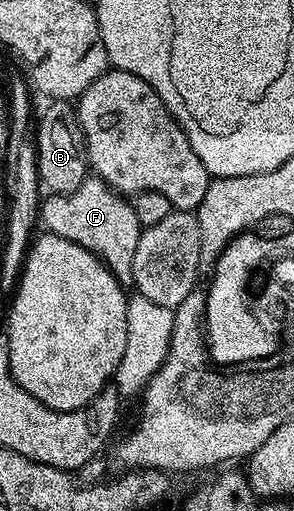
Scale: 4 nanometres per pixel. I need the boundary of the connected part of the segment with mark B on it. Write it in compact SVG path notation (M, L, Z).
M52 101L40 115L34 127L37 173L45 192L54 195L69 195L82 185L89 174L88 150L76 108L68 101Z

